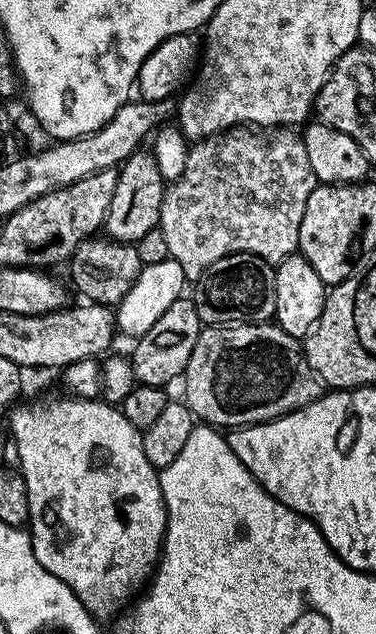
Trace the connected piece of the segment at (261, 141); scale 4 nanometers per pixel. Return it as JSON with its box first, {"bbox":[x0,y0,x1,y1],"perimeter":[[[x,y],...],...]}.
{"bbox":[158,128,317,279],"perimeter":[[[232,128],[221,134],[215,134],[212,138],[202,138],[190,147],[188,158],[185,160],[185,170],[178,181],[166,187],[158,225],[158,229],[162,230],[165,236],[165,244],[169,244],[170,258],[177,264],[181,264],[184,279],[199,279],[205,272],[205,268],[209,268],[214,262],[230,254],[252,254],[266,262],[278,264],[298,251],[301,216],[305,216],[305,204],[309,201],[309,192],[313,192],[313,188],[317,185],[317,179],[309,164],[309,156],[305,153],[302,137],[295,133],[296,131],[291,128],[275,128],[270,132],[260,132],[255,128]]]}

